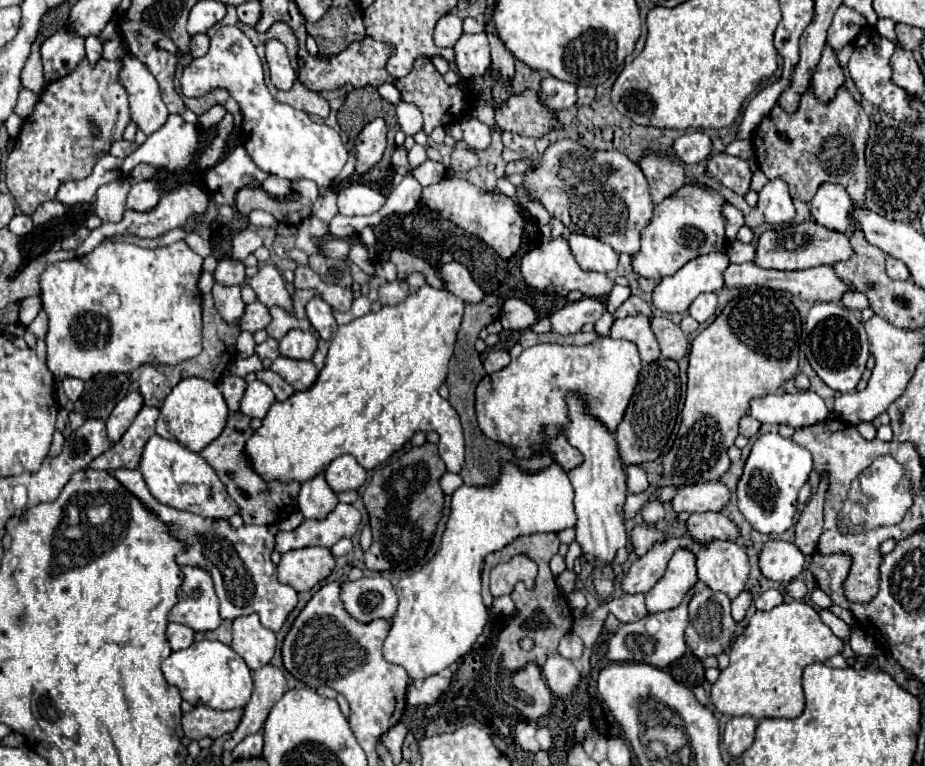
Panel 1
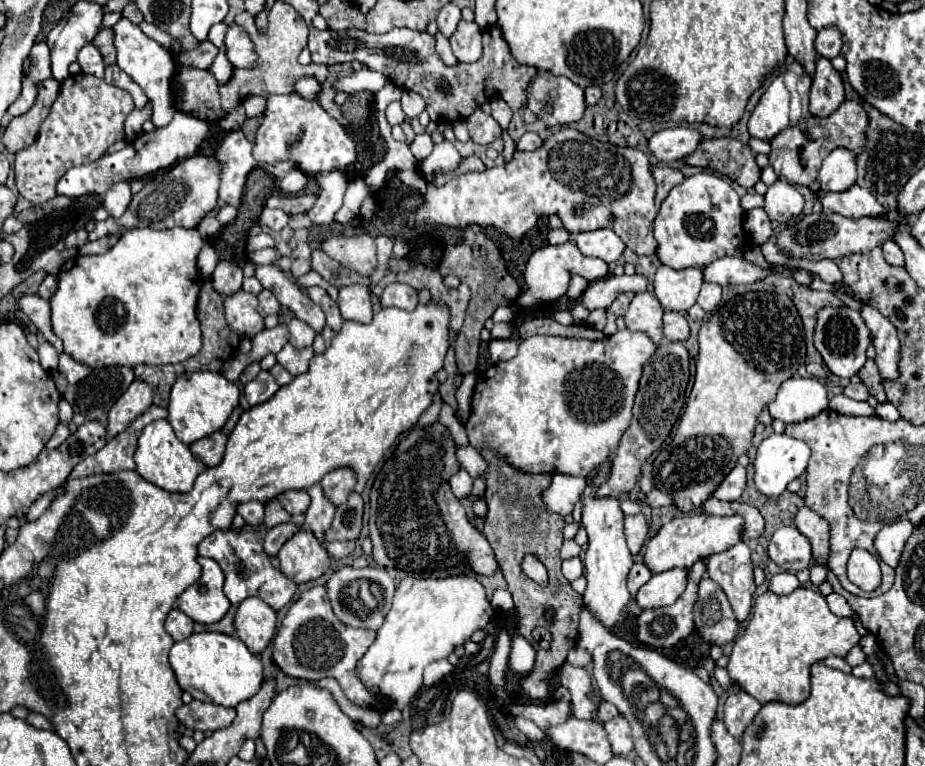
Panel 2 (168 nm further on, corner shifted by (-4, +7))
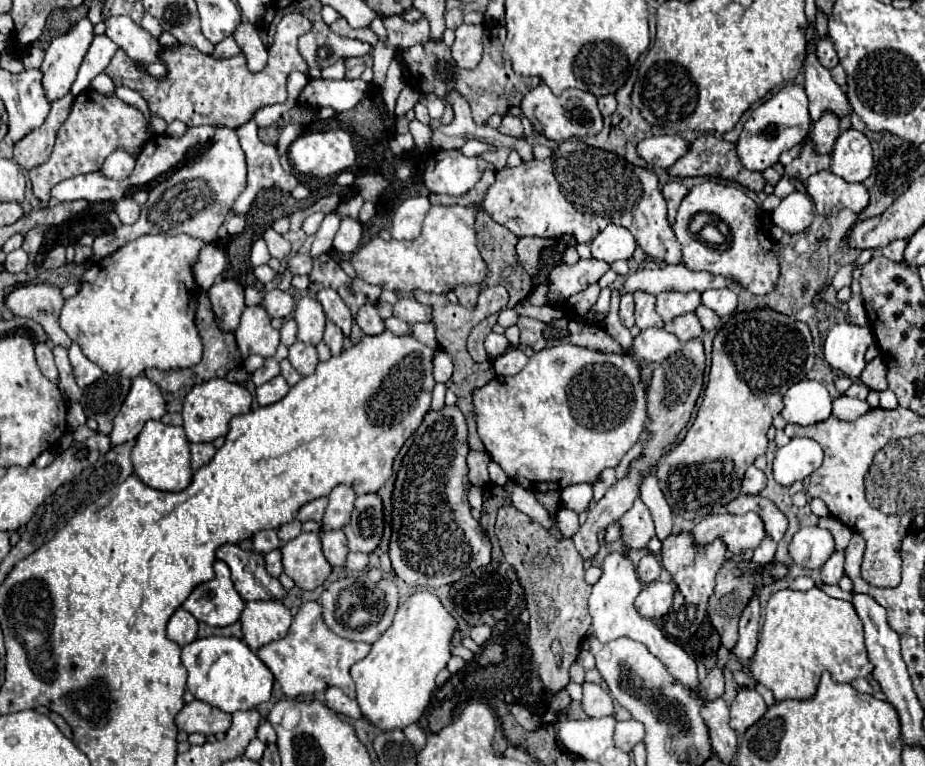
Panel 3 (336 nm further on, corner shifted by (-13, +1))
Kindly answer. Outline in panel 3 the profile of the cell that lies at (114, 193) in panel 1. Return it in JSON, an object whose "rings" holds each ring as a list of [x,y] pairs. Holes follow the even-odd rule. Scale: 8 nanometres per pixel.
{"rings":[[[123,197],[121,201],[117,201],[117,207],[115,207],[119,219],[125,223],[125,225],[131,225],[139,219],[139,211],[141,207],[131,199],[131,197]]]}

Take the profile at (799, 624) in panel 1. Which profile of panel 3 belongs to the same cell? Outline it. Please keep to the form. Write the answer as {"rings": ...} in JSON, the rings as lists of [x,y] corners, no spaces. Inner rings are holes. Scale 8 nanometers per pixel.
{"rings":[[[819,587],[809,591],[781,589],[771,595],[765,607],[757,653],[747,671],[771,689],[777,701],[783,701],[813,697],[823,671],[845,671],[845,683],[851,683],[857,677],[867,677],[873,663],[867,657],[861,619],[849,601],[833,599]]]}

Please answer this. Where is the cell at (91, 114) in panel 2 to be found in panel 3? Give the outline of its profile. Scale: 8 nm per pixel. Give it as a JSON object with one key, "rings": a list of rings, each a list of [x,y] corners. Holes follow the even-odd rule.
{"rings":[[[87,89],[75,97],[71,113],[57,133],[57,141],[49,161],[29,171],[33,193],[37,195],[37,199],[47,203],[51,187],[57,185],[59,181],[77,177],[81,173],[99,171],[103,161],[117,149],[123,149],[133,157],[137,157],[145,147],[147,139],[149,131],[145,115],[139,109],[123,103],[117,97],[105,97],[93,89]]]}

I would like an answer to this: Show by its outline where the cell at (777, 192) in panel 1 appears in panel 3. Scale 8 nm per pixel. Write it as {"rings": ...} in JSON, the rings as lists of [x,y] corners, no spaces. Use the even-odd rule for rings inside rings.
{"rings":[[[793,191],[791,195],[787,195],[779,207],[771,213],[773,223],[783,229],[785,233],[801,233],[805,231],[811,223],[813,223],[813,203],[805,193]]]}

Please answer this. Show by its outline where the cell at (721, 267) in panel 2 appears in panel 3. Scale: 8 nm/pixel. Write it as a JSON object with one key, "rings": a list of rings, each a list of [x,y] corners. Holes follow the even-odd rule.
{"rings":[[[683,263],[679,265],[665,265],[659,269],[639,269],[631,277],[627,277],[625,285],[621,287],[621,293],[633,293],[633,291],[647,291],[653,295],[659,295],[663,291],[707,291],[707,289],[719,289],[729,287],[733,281],[725,279],[721,275],[711,275],[705,271],[689,271]]]}

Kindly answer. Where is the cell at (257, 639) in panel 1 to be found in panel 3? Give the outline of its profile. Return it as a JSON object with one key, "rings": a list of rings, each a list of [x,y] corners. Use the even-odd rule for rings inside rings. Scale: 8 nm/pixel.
{"rings":[[[249,601],[241,613],[245,643],[257,651],[259,647],[283,639],[291,625],[291,611],[281,601]]]}

